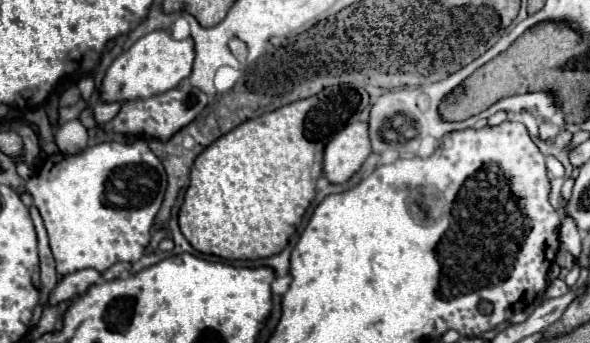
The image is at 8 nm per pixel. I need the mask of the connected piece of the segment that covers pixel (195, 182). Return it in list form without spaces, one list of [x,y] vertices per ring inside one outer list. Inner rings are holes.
[[[362,83],[336,85],[308,99],[300,99],[276,111],[248,119],[240,127],[216,139],[216,143],[208,145],[192,165],[190,187],[184,195],[184,205],[178,217],[180,229],[190,245],[206,255],[218,255],[232,261],[262,259],[280,253],[288,245],[288,239],[296,233],[316,195],[316,181],[322,175],[326,141],[344,129],[348,121],[356,113],[362,113],[368,105],[370,95]]]

